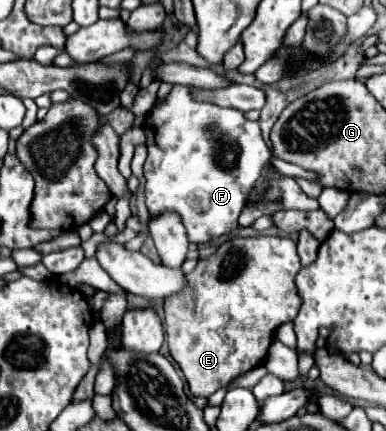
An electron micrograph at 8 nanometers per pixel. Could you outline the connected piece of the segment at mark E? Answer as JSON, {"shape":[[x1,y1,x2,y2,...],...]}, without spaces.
{"shape":[[236,237,220,245,214,255,198,261,196,269,186,275,186,291,182,291,182,295,170,295,170,299,166,299,164,317,168,349,182,369,192,397,210,397,234,377,264,363,274,331,294,321,300,311,302,299,294,283,300,267,296,243,288,237]]}

